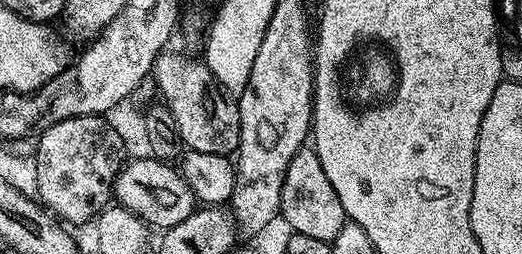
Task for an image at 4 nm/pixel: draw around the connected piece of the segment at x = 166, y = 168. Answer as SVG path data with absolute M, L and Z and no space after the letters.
M144 156L126 161L117 174L113 185L113 198L116 205L125 206L131 212L135 212L149 227L161 226L162 231L170 230L175 224L187 220L199 203L187 180L170 163L161 162L152 156Z

